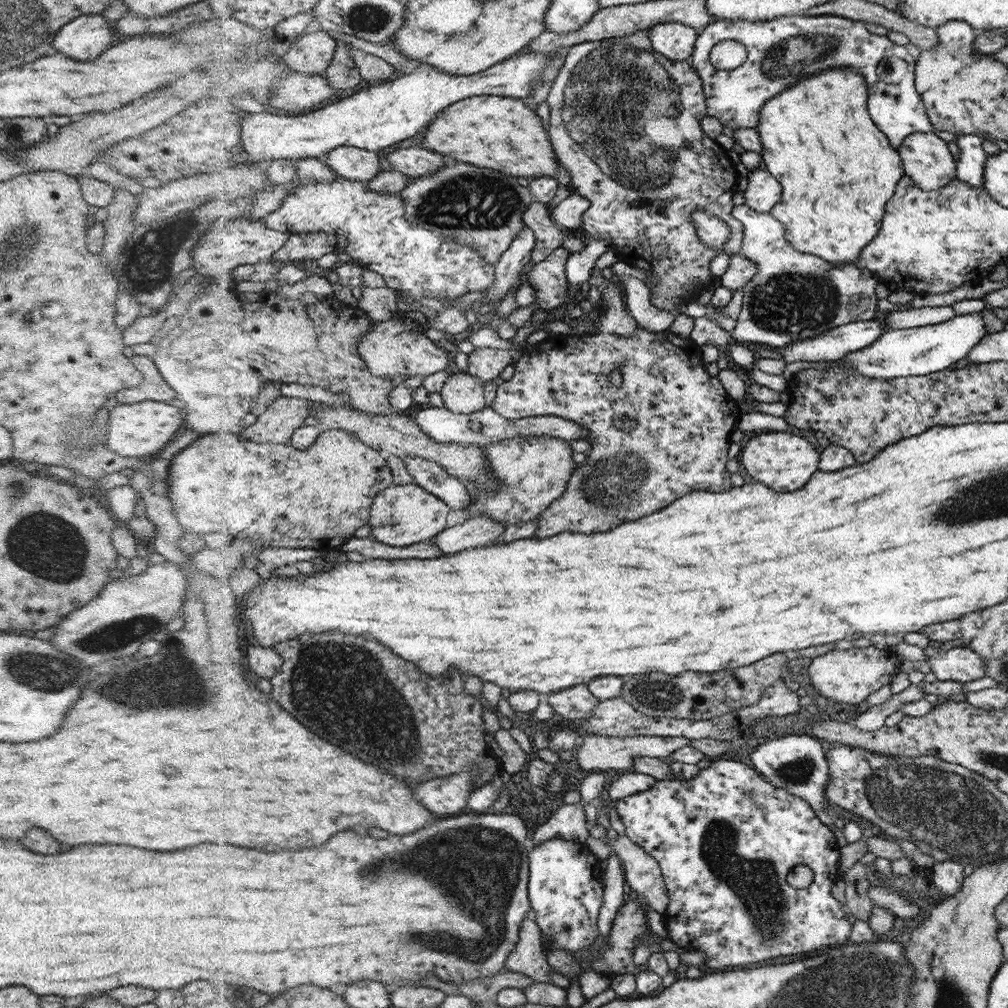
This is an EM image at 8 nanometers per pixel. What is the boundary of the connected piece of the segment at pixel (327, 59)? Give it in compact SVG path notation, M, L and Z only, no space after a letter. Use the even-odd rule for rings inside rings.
M327 31L306 33L292 44L284 62L298 73L326 74L337 54L338 45L339 41Z

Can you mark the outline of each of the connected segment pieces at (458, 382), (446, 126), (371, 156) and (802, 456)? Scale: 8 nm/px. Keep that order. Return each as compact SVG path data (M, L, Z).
M468 373L452 375L444 390L444 406L455 413L470 414L485 407L485 381Z
M472 96L438 115L425 129L422 143L456 160L494 168L512 176L535 179L557 175L558 158L536 110L523 99L508 96Z
M340 147L324 156L325 161L341 178L350 180L374 180L382 170L382 158L378 152L358 147Z
M765 431L758 436L754 436L748 441L748 443L741 449L742 468L746 470L746 474L752 476L756 481L763 482L765 485L769 485L771 489L776 492L794 492L800 491L802 487L806 486L806 482L809 482L816 474L818 470L818 451L805 437L801 435L794 435L790 431Z

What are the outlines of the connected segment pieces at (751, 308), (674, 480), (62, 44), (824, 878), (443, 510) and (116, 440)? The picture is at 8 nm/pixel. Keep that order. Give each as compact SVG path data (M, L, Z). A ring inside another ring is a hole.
M746 203L734 207L732 215L745 226L744 242L741 244L740 256L749 258L758 265L758 274L753 276L744 287L742 309L732 334L732 342L746 344L750 347L763 346L779 350L790 343L802 339L813 339L848 323L867 321L874 317L878 308L876 287L879 280L874 273L857 268L855 264L834 266L829 261L812 254L798 252L786 241L786 228L777 217L770 213L756 212Z
M643 326L636 327L636 330L628 336L618 336L617 334L606 333L575 333L560 338L551 337L539 343L531 344L525 347L520 359L513 364L514 376L503 380L503 383L497 387L497 393L491 407L504 418L508 420L518 420L529 416L559 416L564 420L571 420L587 430L587 442L590 444L590 450L586 452L587 461L578 463L576 470L572 474L572 478L568 482L568 490L565 494L557 499L556 502L550 504L545 512L537 518L537 529L534 536L538 538L548 538L560 532L608 532L628 520L638 520L642 516L654 514L662 508L666 508L676 499L680 499L685 494L694 491L722 492L729 491L732 488L730 484L731 473L726 470L726 460L728 460L728 446L730 446L730 434L740 418L740 412L734 400L730 400L727 390L724 390L723 384L718 382L718 377L710 376L706 372L705 364L702 360L702 347L694 343L690 337L678 336L669 330L662 332L652 332ZM618 370L622 375L620 386L613 386L610 382L610 373ZM592 500L614 500L618 504L630 504L630 506L618 506L614 510L604 508L604 506L596 506Z
M83 13L60 28L52 48L74 60L96 60L115 38L116 32L103 14Z
M720 759L712 761L711 766L706 770L701 769L691 780L660 780L654 783L648 790L631 794L626 798L621 798L615 802L615 809L624 823L627 838L642 848L646 853L652 855L660 865L663 879L670 897L670 902L666 912L663 913L668 929L668 940L678 944L687 950L699 950L706 953L706 961L703 964L708 968L722 970L722 968L738 968L746 964L758 964L758 962L768 962L776 958L786 958L794 956L794 959L814 955L824 952L834 946L841 946L842 942L848 942L850 936L850 922L846 914L840 910L840 902L832 898L830 886L832 880L838 876L838 842L828 826L824 826L812 806L808 806L808 801L804 797L794 796L784 788L778 788L766 781L757 773L756 769L734 759ZM804 864L814 872L814 880L809 887L804 889L793 888L787 881L786 875L792 868Z
M417 482L392 486L377 496L371 518L372 538L390 546L401 547L432 540L448 528L450 512L452 508L445 500L428 492Z
M149 399L134 404L119 403L109 412L109 421L104 432L104 444L120 456L146 456L170 444L174 432L184 424L184 418L176 406L164 401Z

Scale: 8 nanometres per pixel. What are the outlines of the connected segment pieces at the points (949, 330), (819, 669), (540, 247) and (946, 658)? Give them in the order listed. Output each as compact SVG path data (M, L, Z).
M981 312L956 315L940 324L885 331L870 346L842 356L842 368L852 368L862 377L879 379L931 375L946 371L954 363L966 358L987 334Z
M871 645L865 648L853 647L846 650L832 649L824 655L813 658L809 665L811 683L816 692L842 704L859 705L870 694L880 690L892 680L896 664L891 649L886 652Z
M534 201L524 214L525 227L533 229L537 243L533 248L533 262L543 262L554 250L564 242L564 230L556 225L550 216L548 204Z
M940 647L923 649L931 663L931 671L938 681L980 682L985 676L984 659L970 647L952 647L943 651Z

